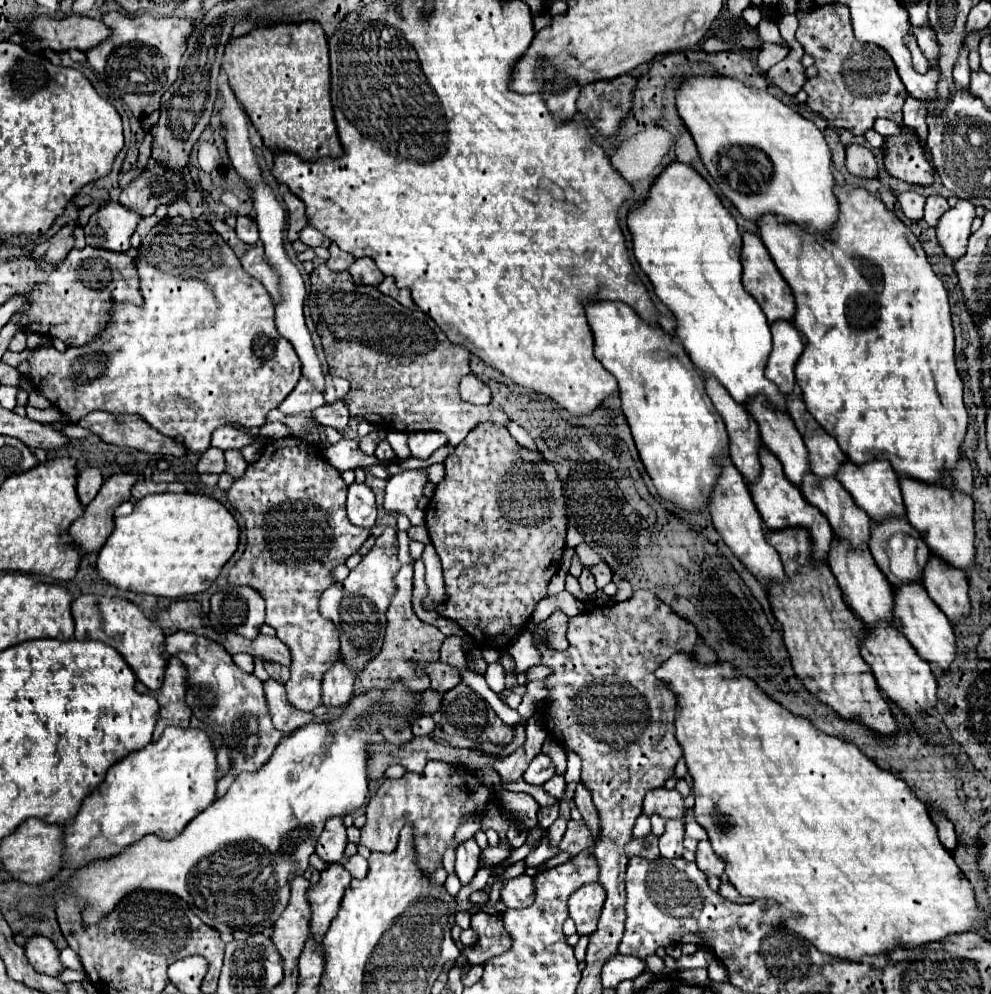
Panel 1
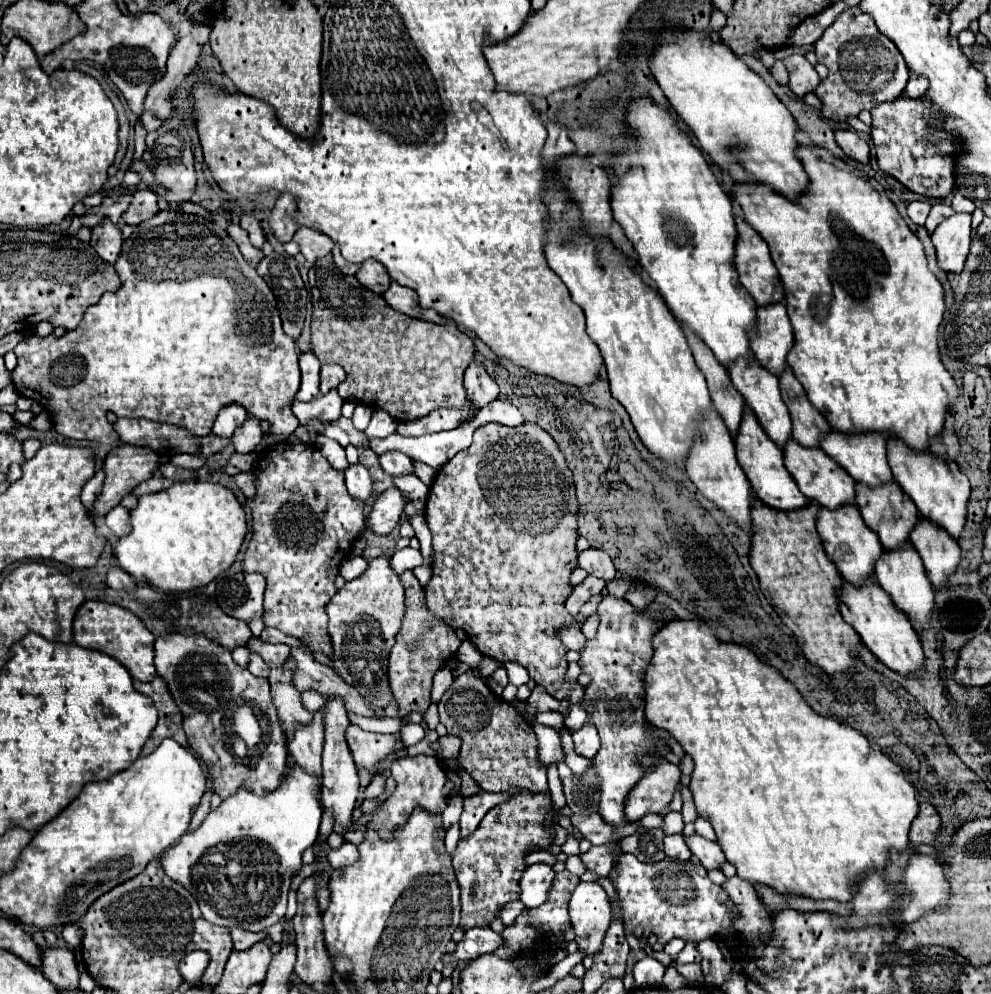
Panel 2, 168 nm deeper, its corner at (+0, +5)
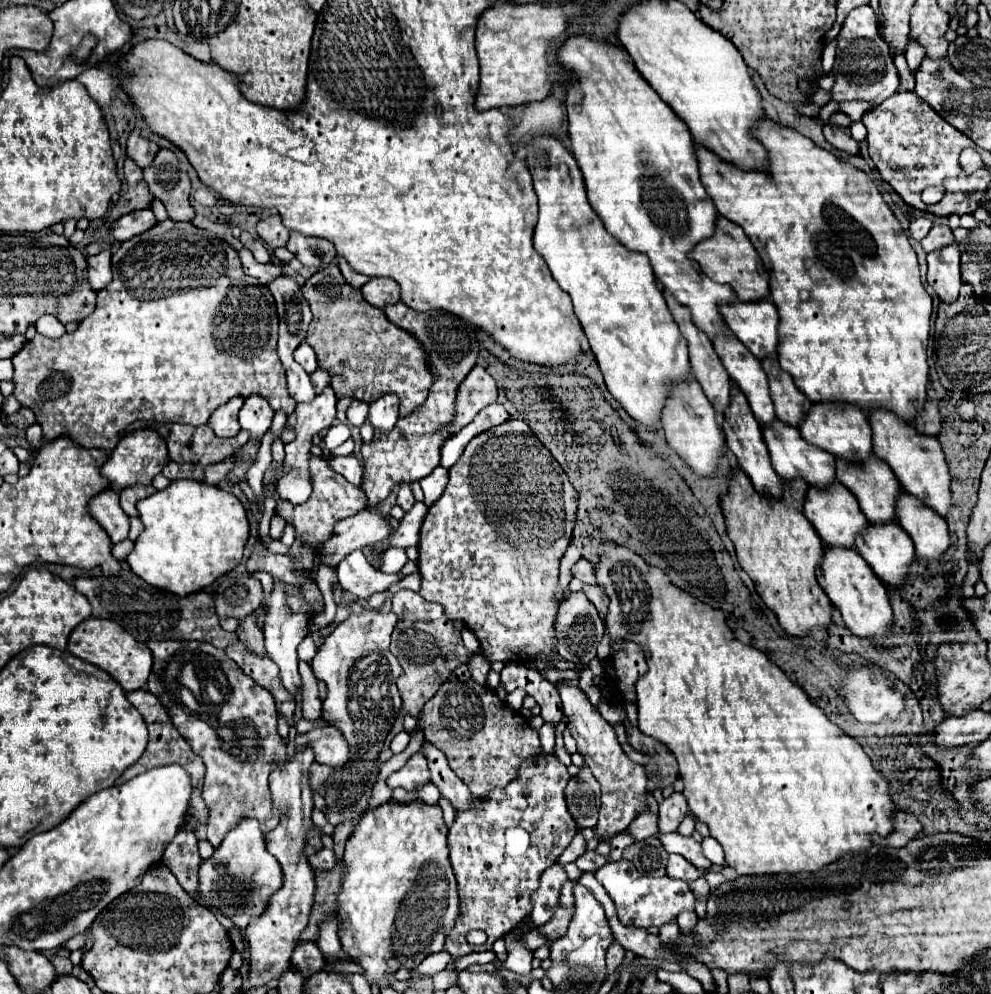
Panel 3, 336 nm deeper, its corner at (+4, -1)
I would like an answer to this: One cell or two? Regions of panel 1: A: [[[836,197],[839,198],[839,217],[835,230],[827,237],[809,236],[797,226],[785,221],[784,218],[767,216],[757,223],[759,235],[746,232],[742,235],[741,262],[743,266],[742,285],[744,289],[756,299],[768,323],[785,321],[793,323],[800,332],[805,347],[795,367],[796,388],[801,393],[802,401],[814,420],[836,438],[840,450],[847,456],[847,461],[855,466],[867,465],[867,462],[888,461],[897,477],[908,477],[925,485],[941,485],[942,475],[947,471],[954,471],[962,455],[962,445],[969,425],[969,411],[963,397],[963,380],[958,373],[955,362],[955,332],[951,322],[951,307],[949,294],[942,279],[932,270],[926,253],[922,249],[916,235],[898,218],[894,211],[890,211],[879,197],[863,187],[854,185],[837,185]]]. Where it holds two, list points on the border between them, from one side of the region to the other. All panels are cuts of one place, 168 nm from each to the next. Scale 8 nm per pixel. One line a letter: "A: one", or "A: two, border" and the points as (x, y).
A: two, border (759, 235), (771, 260), (791, 289), (795, 306), (793, 322)

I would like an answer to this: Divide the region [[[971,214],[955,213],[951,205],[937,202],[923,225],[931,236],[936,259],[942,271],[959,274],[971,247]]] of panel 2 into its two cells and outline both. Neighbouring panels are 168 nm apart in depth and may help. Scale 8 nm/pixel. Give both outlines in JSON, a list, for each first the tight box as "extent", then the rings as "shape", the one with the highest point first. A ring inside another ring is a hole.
[{"extent":[923,202,955,236],"shape":[[[937,202],[931,205],[931,211],[923,226],[926,228],[927,233],[932,236],[932,233],[938,228],[938,225],[940,225],[942,221],[945,221],[946,218],[952,217],[952,215],[955,215],[955,211],[951,205],[947,205],[947,203],[944,202]]]},{"extent":[932,213,973,274],"shape":[[[955,213],[942,221],[932,233],[938,265],[947,274],[959,274],[963,270],[973,238],[971,219],[971,214]]]}]

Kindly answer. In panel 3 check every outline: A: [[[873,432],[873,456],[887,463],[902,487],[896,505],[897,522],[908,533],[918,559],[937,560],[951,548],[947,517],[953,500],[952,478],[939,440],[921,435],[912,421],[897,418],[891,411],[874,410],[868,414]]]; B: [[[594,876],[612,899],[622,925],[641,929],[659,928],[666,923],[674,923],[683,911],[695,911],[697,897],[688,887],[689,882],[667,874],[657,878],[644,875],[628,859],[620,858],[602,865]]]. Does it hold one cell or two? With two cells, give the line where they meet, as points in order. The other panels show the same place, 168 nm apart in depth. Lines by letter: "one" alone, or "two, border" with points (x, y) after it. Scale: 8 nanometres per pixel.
A: two, border (902, 490), (915, 496), (925, 506), (931, 508), (944, 518)
B: one

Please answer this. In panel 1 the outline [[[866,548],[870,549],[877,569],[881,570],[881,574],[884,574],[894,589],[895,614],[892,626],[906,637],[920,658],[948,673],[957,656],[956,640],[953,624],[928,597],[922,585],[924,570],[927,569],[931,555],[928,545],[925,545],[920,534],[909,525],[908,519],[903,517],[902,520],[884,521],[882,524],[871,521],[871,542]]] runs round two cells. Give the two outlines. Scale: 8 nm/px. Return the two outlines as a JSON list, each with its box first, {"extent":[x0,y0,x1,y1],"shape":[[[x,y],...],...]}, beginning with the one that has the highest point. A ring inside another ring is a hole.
[{"extent":[866,517,930,590],"shape":[[[906,517],[902,520],[884,521],[882,524],[871,521],[871,542],[866,548],[870,549],[877,569],[881,570],[894,590],[901,589],[903,585],[923,583],[924,570],[930,560],[930,549],[920,534],[909,525]]]},{"extent":[892,584,957,673],"shape":[[[922,584],[903,585],[901,589],[894,590],[894,596],[895,614],[892,626],[906,637],[920,658],[926,663],[935,664],[942,672],[948,673],[951,664],[955,662],[957,648],[953,624],[949,622],[946,614],[928,597]]]}]

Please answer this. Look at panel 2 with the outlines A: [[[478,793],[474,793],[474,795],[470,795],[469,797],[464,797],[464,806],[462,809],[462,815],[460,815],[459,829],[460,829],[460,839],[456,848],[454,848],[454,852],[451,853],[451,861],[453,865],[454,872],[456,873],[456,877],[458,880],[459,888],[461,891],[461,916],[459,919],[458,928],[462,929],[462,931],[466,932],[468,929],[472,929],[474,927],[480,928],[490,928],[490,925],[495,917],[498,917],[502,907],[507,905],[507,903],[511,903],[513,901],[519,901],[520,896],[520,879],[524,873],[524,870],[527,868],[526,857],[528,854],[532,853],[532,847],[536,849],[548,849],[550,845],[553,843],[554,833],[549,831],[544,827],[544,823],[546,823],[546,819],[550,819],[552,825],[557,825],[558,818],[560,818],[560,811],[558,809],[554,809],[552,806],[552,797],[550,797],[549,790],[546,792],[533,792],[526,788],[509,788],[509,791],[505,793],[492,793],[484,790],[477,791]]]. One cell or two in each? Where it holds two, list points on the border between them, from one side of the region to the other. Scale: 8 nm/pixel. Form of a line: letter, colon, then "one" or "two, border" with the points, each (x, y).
A: two, border (522, 790), (496, 804), (470, 834), (460, 838)

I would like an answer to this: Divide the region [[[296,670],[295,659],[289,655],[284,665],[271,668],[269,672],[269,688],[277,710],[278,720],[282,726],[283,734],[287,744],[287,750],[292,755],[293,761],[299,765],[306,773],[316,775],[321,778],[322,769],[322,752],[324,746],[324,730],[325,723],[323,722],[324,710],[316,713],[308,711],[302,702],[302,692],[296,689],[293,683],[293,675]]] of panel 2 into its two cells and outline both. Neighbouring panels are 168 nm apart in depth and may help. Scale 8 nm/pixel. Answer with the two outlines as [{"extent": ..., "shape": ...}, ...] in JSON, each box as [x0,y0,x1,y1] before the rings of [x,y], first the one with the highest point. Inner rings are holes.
[{"extent":[268,655,314,744],"shape":[[[289,655],[284,665],[271,668],[268,678],[286,744],[293,738],[296,726],[308,725],[314,718],[314,712],[308,711],[302,702],[300,696],[302,692],[294,686],[293,675],[295,670],[295,659]]]},{"extent":[287,710,324,778],"shape":[[[324,710],[314,713],[313,721],[308,725],[296,726],[293,738],[287,743],[287,750],[292,755],[293,761],[306,773],[321,778],[322,752],[324,746],[323,722]]]}]

